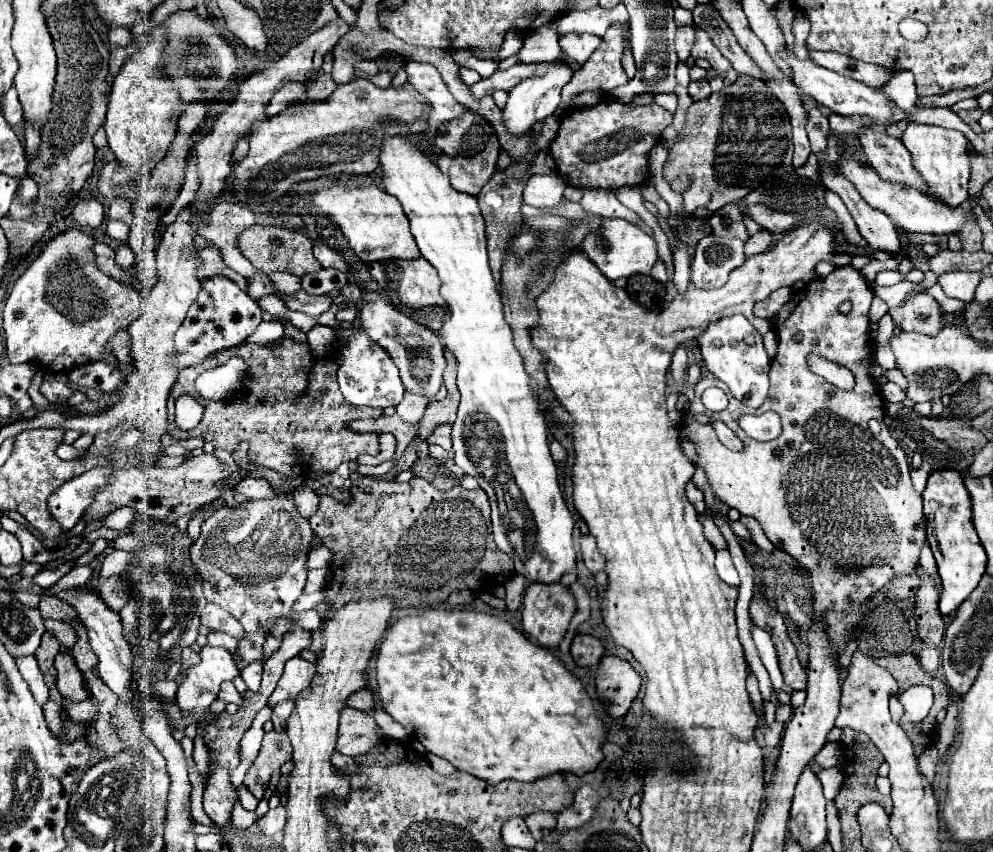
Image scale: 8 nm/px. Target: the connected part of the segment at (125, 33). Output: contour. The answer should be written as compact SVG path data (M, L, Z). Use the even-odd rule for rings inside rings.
M113 28L108 32L109 44L126 46L132 42L132 35L127 28Z

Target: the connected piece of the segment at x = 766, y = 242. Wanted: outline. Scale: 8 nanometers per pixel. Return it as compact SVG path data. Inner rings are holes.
M760 230L746 242L746 256L760 254L772 246L772 234L768 230Z

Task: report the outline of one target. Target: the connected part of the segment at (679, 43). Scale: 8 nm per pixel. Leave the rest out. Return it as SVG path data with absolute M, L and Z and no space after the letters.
M680 26L676 32L676 52L680 60L686 60L690 56L690 48L694 42L694 28L692 26Z

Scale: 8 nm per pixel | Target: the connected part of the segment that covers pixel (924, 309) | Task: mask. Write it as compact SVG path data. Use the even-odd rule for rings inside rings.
M926 292L906 298L904 306L890 308L890 314L896 322L900 322L904 332L920 332L926 336L936 336L944 328L942 310L938 302L934 302L934 298L928 296Z

